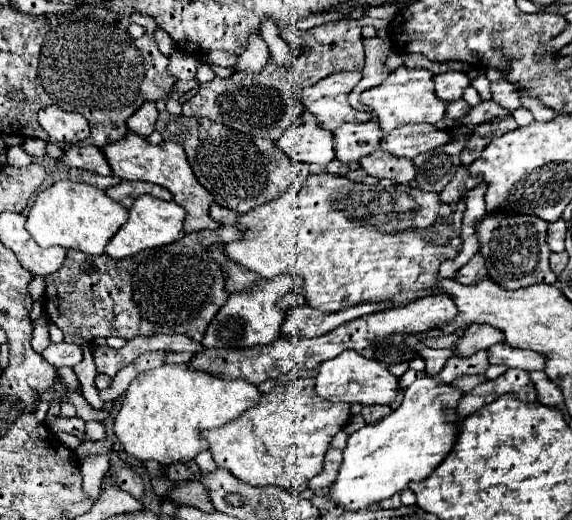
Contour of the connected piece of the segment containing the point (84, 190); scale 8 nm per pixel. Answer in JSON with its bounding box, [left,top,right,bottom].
[26,179,128,255]

